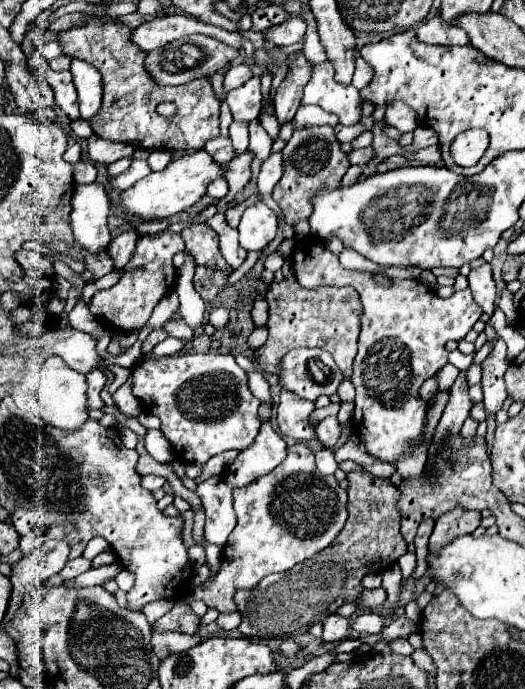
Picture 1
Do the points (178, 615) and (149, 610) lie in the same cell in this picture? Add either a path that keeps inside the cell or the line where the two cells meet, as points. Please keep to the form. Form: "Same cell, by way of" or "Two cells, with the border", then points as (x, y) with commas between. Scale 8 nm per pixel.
Two cells, with the border (152, 625), (157, 620), (159, 620), (159, 618), (162, 618), (165, 614), (167, 614), (169, 610), (171, 610), (171, 608), (174, 606), (175, 601)

